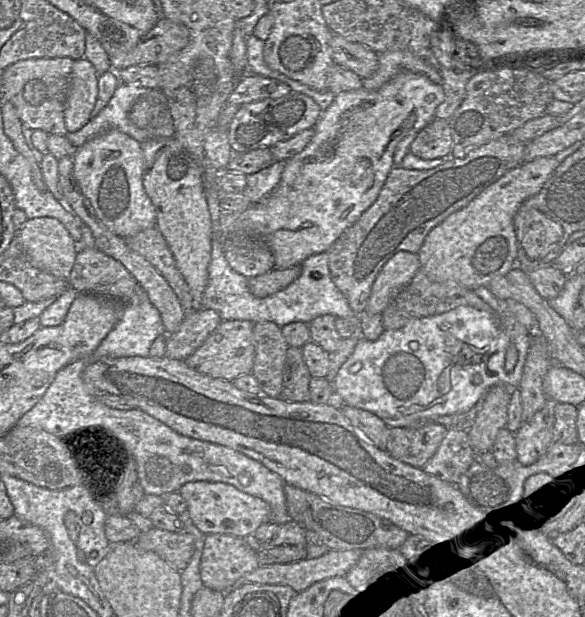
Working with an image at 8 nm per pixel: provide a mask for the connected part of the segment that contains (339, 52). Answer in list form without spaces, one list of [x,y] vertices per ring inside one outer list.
[[[332,34],[329,45],[335,64],[355,72],[360,78],[369,78],[378,70],[378,54],[363,44]]]

